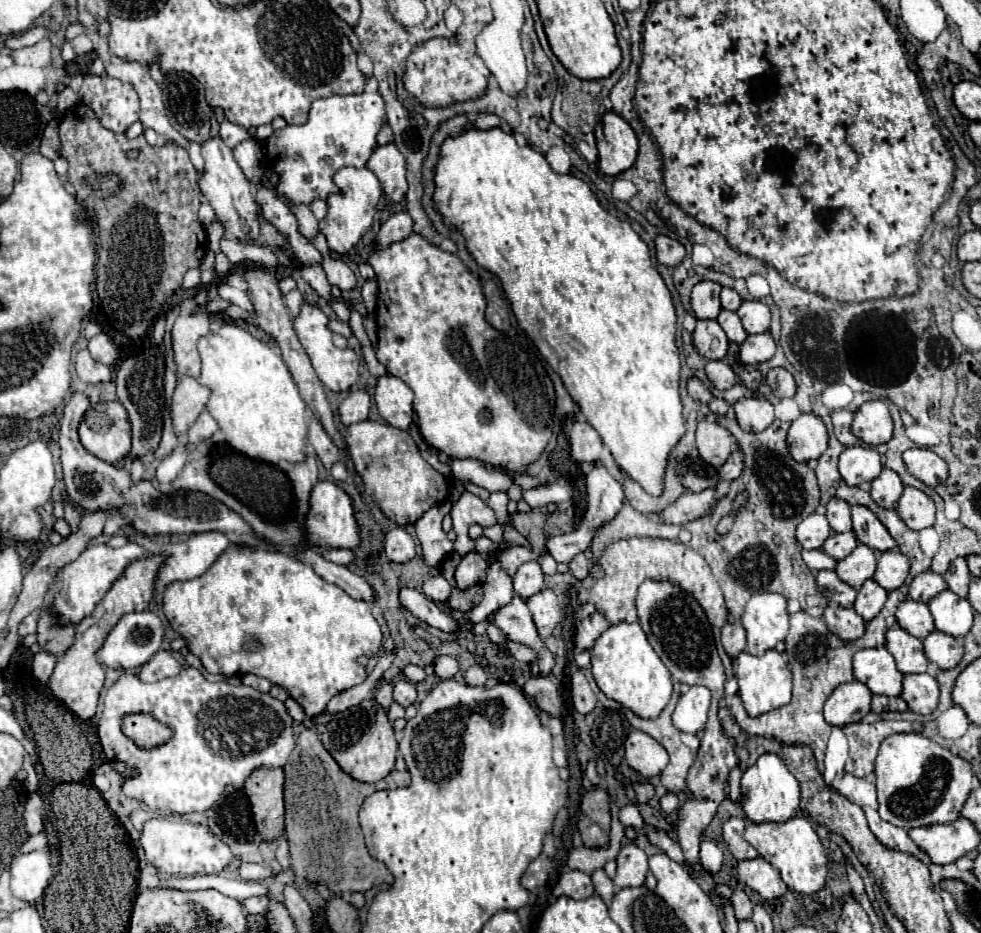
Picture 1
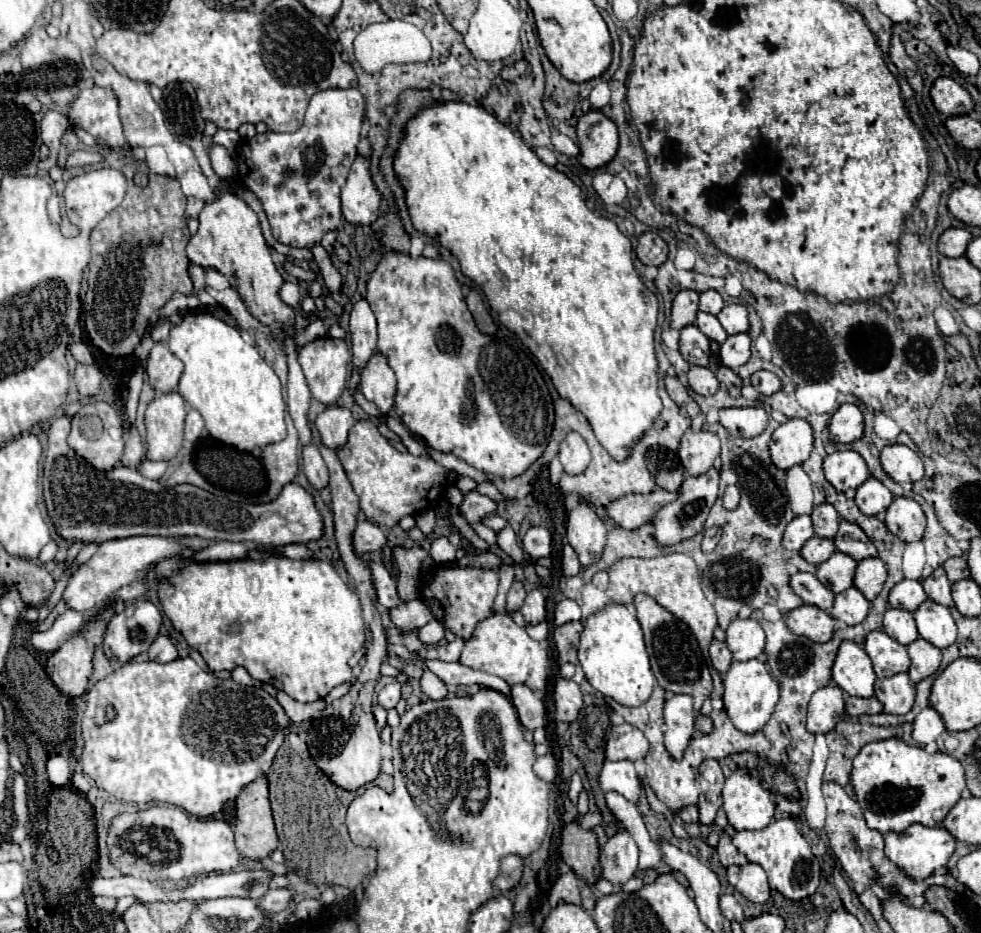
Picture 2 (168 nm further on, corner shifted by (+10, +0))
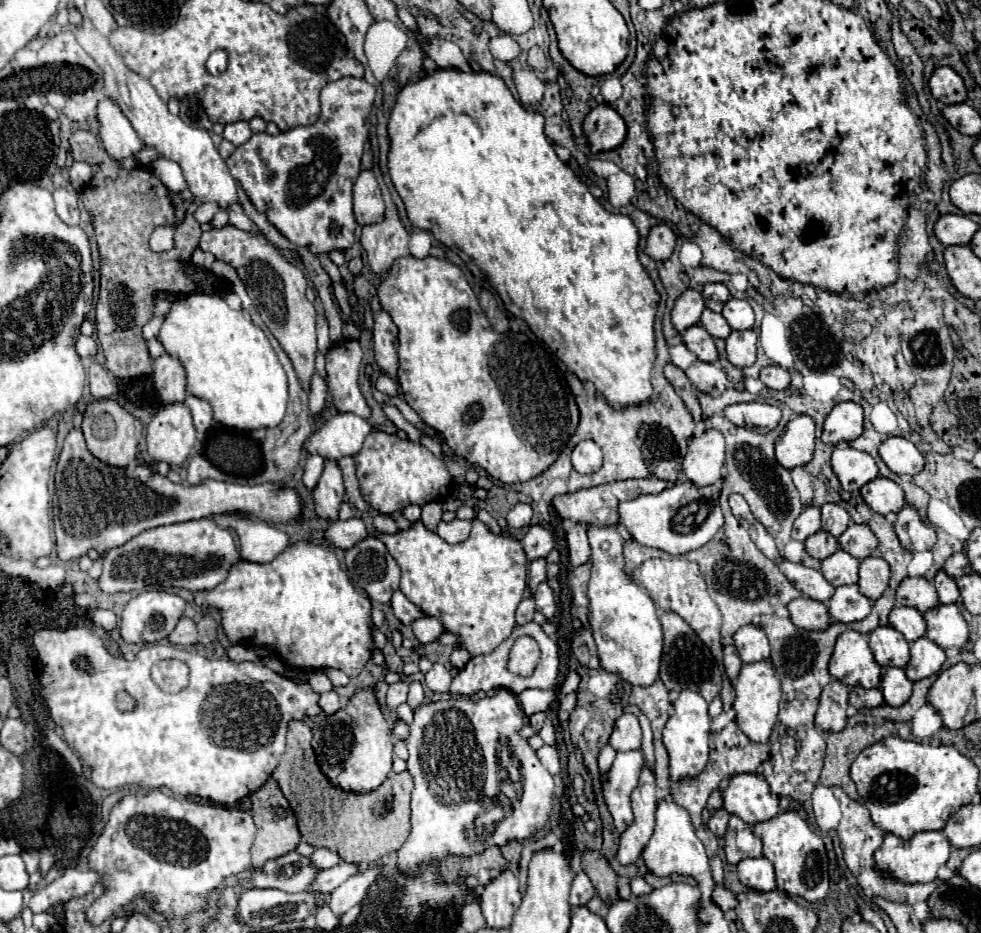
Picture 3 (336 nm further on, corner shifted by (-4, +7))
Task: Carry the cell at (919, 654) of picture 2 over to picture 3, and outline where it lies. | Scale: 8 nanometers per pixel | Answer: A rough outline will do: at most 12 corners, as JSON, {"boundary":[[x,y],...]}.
{"boundary":[[928,637],[910,643],[910,681],[936,675],[946,653]]}

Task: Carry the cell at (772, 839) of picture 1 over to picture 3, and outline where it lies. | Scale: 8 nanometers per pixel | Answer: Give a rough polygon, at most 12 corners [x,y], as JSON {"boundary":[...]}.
{"boundary":[[796,811],[756,823],[778,889],[828,893],[824,841]]}

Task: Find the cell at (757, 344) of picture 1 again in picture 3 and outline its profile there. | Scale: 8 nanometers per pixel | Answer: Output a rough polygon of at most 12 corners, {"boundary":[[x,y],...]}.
{"boundary":[[754,329],[732,331],[726,339],[728,361],[748,367],[756,361]]}

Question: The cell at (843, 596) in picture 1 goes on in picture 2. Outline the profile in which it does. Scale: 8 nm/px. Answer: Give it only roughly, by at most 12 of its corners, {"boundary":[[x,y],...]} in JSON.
{"boundary":[[792,574],[804,604],[830,612],[834,594],[814,574]]}

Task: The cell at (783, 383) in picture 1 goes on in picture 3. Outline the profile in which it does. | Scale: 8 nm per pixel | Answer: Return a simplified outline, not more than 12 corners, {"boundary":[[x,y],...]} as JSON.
{"boundary":[[780,365],[762,367],[760,381],[770,389],[786,389],[790,373]]}

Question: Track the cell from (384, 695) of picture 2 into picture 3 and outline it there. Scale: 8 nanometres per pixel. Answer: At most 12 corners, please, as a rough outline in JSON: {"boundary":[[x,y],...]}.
{"boundary":[[392,683],[386,695],[388,707],[396,709],[406,701],[408,685]]}

